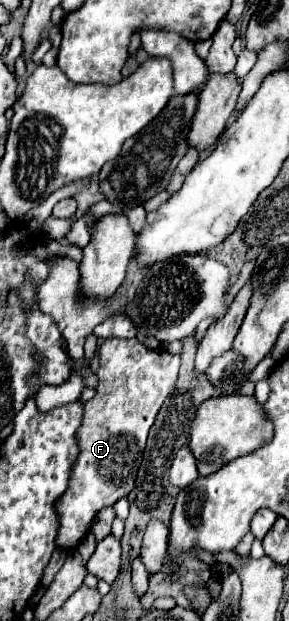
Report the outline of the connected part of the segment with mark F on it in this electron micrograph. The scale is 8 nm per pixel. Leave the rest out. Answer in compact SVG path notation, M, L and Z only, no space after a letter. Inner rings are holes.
M108 338L100 346L100 384L96 396L84 404L82 426L78 428L80 454L68 490L58 500L58 546L64 550L78 548L100 508L112 506L118 498L128 496L134 488L148 430L164 400L174 392L180 356L148 350L144 344L122 338Z

